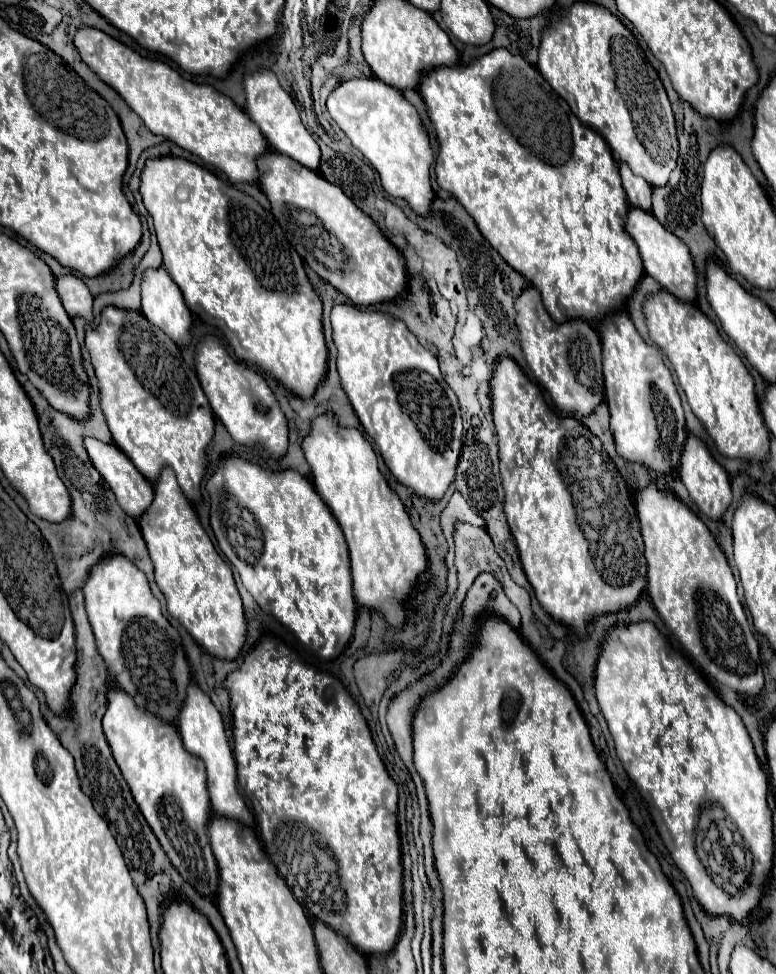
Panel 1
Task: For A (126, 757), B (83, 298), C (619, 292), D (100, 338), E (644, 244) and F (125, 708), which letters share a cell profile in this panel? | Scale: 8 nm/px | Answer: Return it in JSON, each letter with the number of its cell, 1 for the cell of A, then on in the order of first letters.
{"A":1,"B":2,"C":3,"D":4,"E":5,"F":1}

